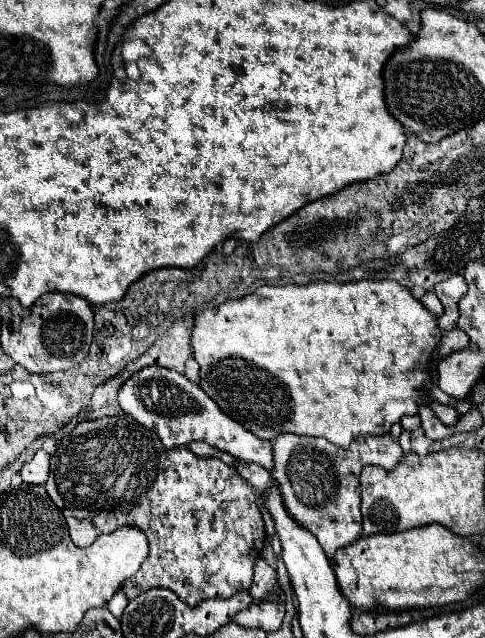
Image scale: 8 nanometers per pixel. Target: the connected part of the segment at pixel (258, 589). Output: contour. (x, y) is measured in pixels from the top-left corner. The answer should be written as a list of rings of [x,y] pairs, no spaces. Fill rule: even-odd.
[[[258,560],[254,566],[254,578],[252,578],[250,594],[256,600],[260,600],[260,598],[264,598],[266,592],[272,592],[272,590],[280,590],[276,570],[272,566],[268,566],[264,560]]]

